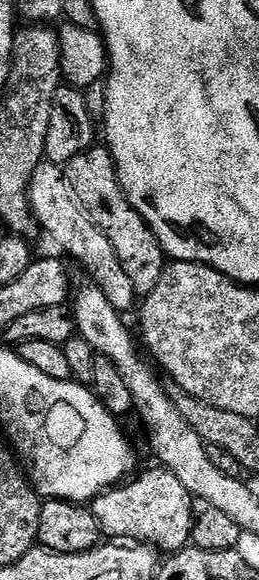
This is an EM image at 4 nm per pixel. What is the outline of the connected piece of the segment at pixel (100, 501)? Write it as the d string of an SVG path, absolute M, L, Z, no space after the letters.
M155 466L152 472L143 472L136 480L130 480L108 488L90 501L89 511L96 529L112 541L138 542L165 552L163 554L186 549L191 540L193 512L191 516L192 501L185 486L162 466Z

